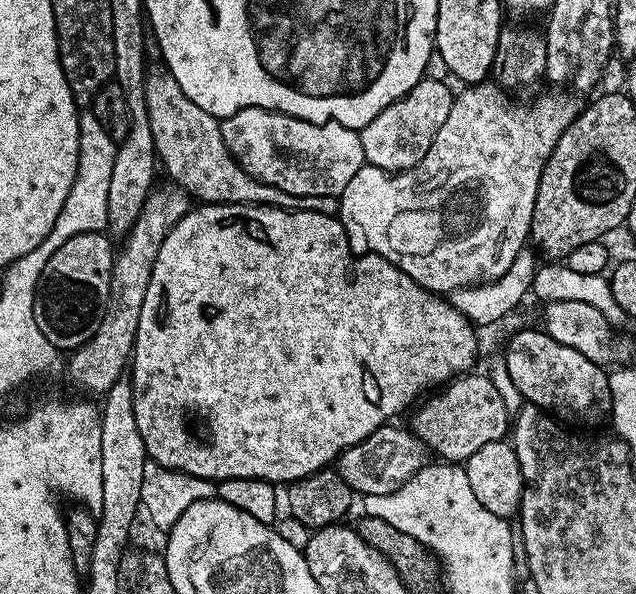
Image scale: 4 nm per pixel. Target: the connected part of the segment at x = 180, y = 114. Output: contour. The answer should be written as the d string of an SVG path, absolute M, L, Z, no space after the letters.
M160 67L160 70L149 72L148 77L144 80L144 90L146 91L146 107L148 108L148 118L150 119L150 131L154 131L154 147L159 164L173 177L175 184L190 194L197 202L207 203L210 205L272 205L275 209L309 209L315 213L335 214L338 209L338 201L335 197L295 197L294 195L286 195L286 191L278 191L278 187L270 187L264 185L260 181L255 181L250 175L246 175L246 171L242 171L242 167L234 159L234 155L230 155L230 151L226 147L226 143L222 139L222 131L220 130L220 121L206 111L202 111L202 107L198 107L198 103L194 103L190 99L186 99L186 95L182 91L182 87L178 87L178 83L174 79L174 75L169 73L167 68Z

